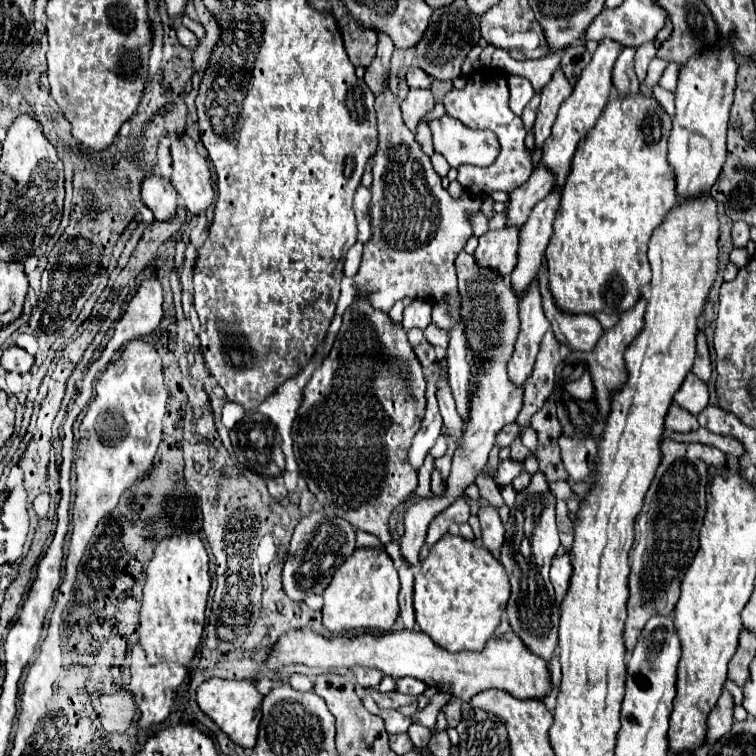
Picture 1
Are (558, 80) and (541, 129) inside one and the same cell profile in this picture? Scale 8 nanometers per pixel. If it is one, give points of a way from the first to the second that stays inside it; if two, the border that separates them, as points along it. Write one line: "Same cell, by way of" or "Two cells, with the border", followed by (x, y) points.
Same cell, by way of (552, 106)

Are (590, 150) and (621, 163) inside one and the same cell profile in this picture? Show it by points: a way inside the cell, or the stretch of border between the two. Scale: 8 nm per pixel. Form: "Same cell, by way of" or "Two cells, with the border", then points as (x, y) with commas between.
Same cell, by way of (621, 161)

